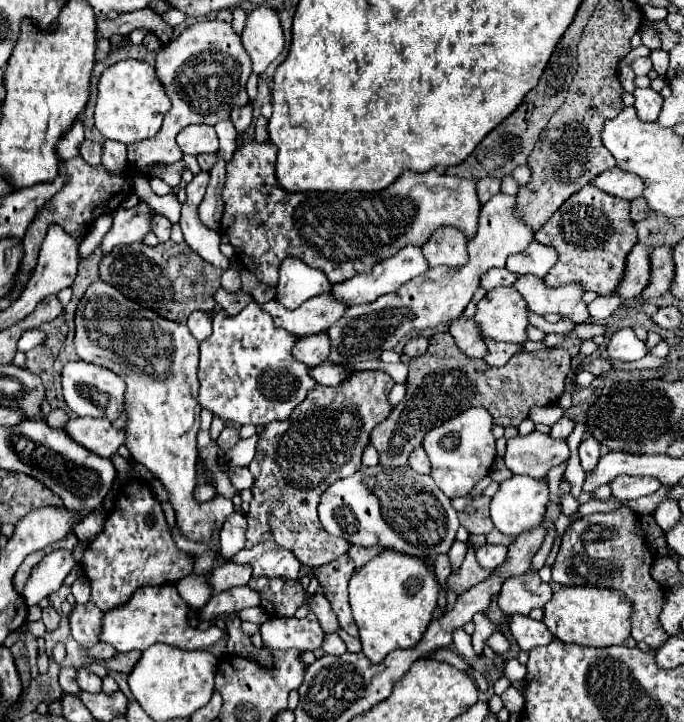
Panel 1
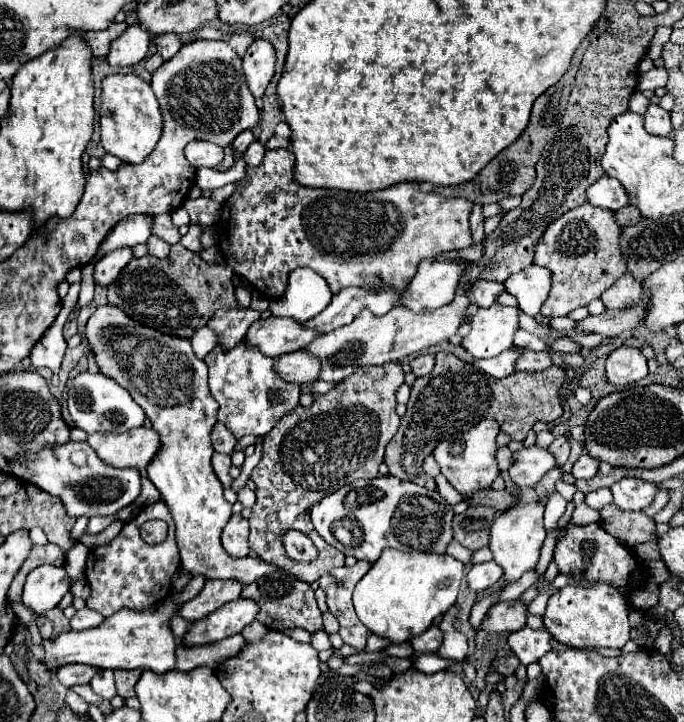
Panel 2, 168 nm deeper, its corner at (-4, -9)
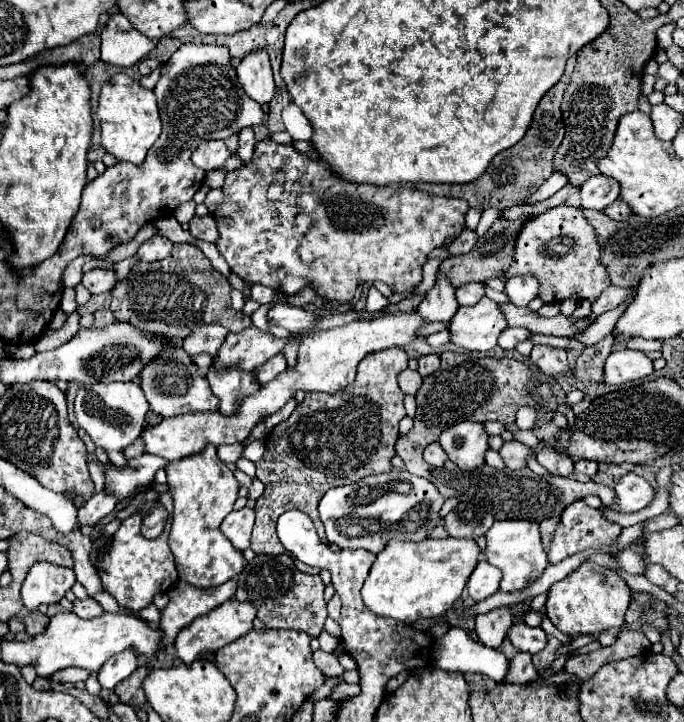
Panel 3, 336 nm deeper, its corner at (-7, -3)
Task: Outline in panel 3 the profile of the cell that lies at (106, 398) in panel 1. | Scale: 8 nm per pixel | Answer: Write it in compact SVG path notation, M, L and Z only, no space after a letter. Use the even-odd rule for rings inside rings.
M99 382L91 388L79 388L75 398L75 416L79 426L91 436L95 446L101 446L107 452L109 460L117 468L127 468L127 458L123 452L141 436L147 410L149 404L145 400L145 394L135 382Z

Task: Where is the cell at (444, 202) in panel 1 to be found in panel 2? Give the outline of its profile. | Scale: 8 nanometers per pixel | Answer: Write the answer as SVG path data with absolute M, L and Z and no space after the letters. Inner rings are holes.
M268 150L264 154L264 160L260 166L256 168L248 168L246 170L246 178L236 182L236 192L230 196L230 200L224 204L222 208L222 216L220 216L220 222L218 222L218 240L220 240L220 250L222 250L222 256L224 260L232 266L232 270L246 278L256 290L258 294L262 294L264 298L278 298L284 294L284 288L286 288L286 280L288 280L288 274L294 270L294 268L312 268L316 274L320 274L332 292L338 292L340 288L346 288L346 286L368 286L368 288L374 288L378 286L382 280L384 282L390 282L394 284L396 288L406 288L408 282L412 280L412 274L416 272L416 266L422 258L436 258L444 252L452 252L452 250L464 250L468 246L472 246L472 234L470 234L470 224L468 224L468 218L470 218L470 210L472 210L472 202L464 200L464 198L444 198L436 192L422 192L420 190L420 184L418 182L402 182L402 184L396 184L392 188L384 188L384 190L376 190L376 192L366 192L366 194L360 194L360 192L344 192L344 190L322 190L322 188L304 188L304 186L298 186L294 182L294 176L292 176L292 170L294 170L294 154L290 150Z

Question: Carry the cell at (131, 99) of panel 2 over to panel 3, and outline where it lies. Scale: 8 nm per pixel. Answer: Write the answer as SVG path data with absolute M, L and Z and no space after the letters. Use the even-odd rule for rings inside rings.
M115 74L101 88L97 116L101 120L101 146L105 152L113 154L117 160L141 164L147 150L155 144L161 134L161 120L157 112L155 94L139 86L137 80L131 80L127 74Z

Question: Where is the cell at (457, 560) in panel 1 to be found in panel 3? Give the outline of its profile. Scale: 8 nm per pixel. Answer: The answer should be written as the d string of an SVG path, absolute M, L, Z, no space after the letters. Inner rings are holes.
M451 628L435 642L433 662L443 670L481 672L495 682L503 682L509 672L509 658L503 652L473 642L461 628Z

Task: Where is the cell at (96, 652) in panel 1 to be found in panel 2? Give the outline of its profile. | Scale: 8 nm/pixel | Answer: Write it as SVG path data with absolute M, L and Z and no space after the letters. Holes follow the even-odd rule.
M62 666L58 670L58 678L64 686L74 686L74 684L88 684L90 678L94 674L98 674L100 670L92 668L92 666Z

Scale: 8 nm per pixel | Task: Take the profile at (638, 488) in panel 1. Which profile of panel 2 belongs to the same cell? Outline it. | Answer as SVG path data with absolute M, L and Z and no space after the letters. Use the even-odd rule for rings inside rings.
M624 478L612 484L614 504L622 510L642 510L652 504L658 488L652 482L644 482L638 478Z

